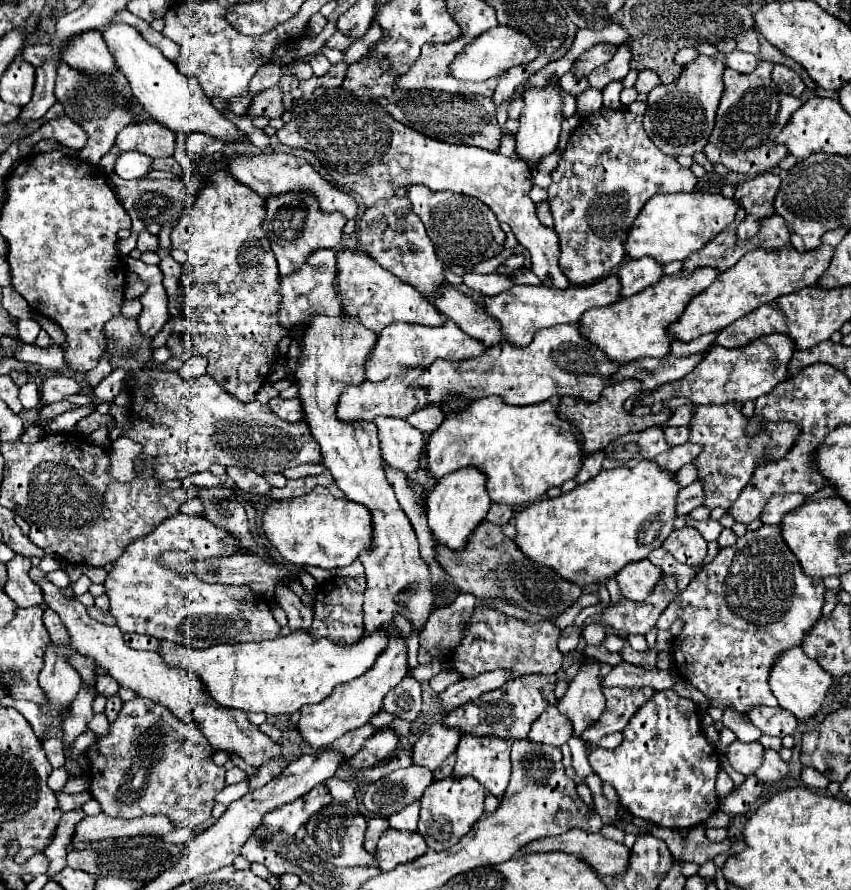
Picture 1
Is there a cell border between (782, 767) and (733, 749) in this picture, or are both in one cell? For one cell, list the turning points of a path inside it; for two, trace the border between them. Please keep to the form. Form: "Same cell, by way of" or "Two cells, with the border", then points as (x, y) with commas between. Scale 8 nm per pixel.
Two cells, with the border (754, 775), (754, 772), (760, 767), (760, 764), (762, 764), (765, 749)

